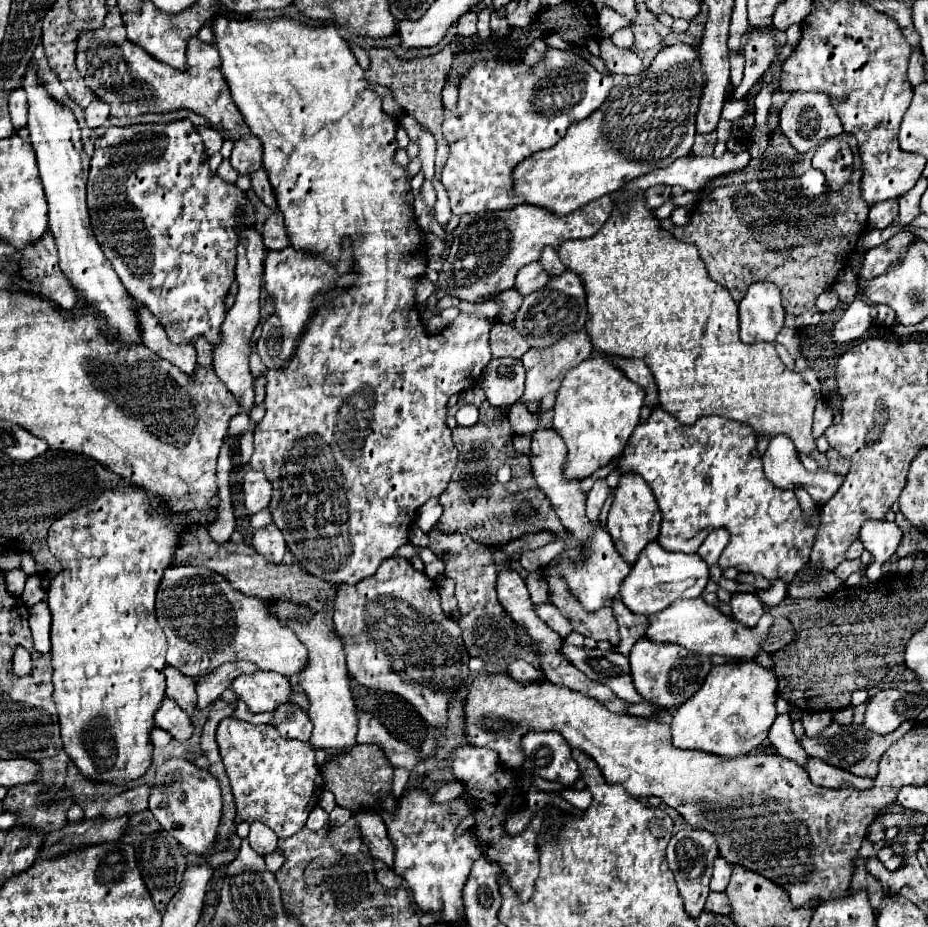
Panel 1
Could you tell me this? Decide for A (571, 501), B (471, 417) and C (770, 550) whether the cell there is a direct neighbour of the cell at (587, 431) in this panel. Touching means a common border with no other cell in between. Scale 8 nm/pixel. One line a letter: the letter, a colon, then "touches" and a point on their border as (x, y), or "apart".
A: touches (566, 454)
B: apart
C: touches (629, 438)

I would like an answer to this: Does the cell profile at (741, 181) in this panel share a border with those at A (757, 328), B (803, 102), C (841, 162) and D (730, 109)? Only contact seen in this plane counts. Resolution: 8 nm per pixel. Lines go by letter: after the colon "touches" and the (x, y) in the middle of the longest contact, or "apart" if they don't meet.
A: touches (769, 282)
B: touches (792, 144)
C: touches (847, 181)
D: apart

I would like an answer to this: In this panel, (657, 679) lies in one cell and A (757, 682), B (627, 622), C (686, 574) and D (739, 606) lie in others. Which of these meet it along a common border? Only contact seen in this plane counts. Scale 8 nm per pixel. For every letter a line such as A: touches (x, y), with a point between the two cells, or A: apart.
A: touches (697, 689)
B: touches (635, 642)
C: apart
D: apart

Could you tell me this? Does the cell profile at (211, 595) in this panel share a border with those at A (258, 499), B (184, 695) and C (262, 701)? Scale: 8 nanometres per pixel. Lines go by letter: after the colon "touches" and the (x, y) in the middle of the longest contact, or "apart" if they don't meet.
A: apart
B: touches (180, 671)
C: touches (275, 672)

